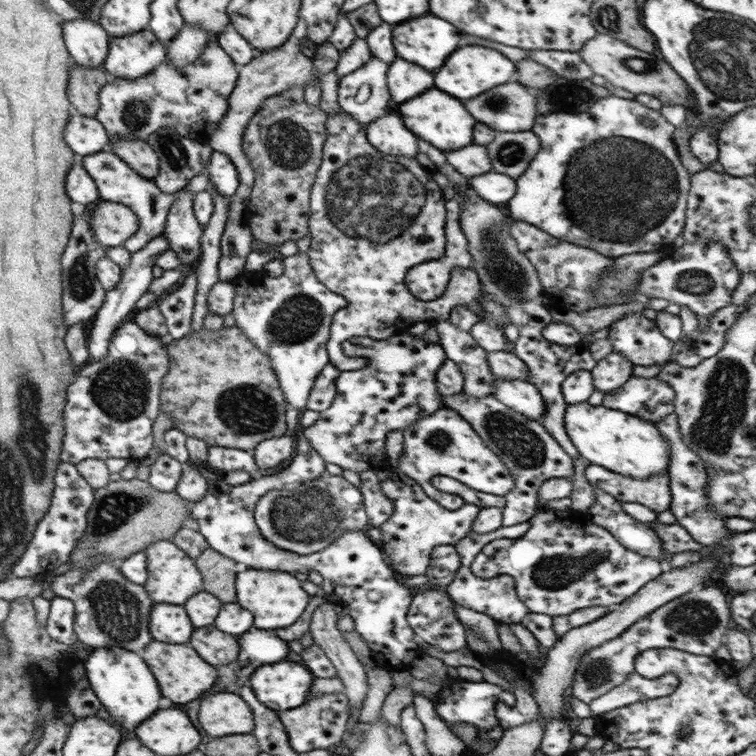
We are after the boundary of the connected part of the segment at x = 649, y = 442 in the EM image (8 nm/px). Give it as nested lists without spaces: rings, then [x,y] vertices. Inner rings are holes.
[[[586,402],[568,404],[565,427],[573,445],[588,464],[598,464],[632,478],[648,478],[669,469],[670,441],[657,429],[655,423],[625,412]]]

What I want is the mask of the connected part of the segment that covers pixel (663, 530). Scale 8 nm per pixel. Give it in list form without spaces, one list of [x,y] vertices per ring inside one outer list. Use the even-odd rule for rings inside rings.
[[[652,522],[648,526],[656,531],[663,542],[663,549],[669,556],[694,551],[699,552],[704,557],[708,552],[708,548],[704,544],[696,542],[692,535],[678,523],[660,524]]]

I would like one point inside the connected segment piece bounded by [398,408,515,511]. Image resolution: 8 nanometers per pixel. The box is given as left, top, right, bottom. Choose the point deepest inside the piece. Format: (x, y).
(443, 444)

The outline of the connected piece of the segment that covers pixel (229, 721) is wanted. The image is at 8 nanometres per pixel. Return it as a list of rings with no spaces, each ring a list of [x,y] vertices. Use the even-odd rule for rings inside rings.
[[[220,692],[202,700],[200,724],[210,736],[248,734],[254,730],[254,716],[240,696]]]

